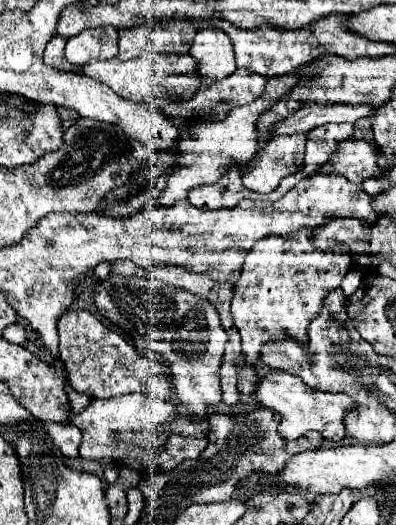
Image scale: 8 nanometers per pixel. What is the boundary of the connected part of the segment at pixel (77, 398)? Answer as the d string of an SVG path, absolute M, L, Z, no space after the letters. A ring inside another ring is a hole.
M66 381L66 393L68 393L70 403L72 403L72 407L74 407L76 411L80 411L82 407L86 407L86 405L88 405L86 401L88 401L90 397L86 397L86 395L82 395L82 393L76 393L76 391L70 387L70 383L68 383L68 381Z

